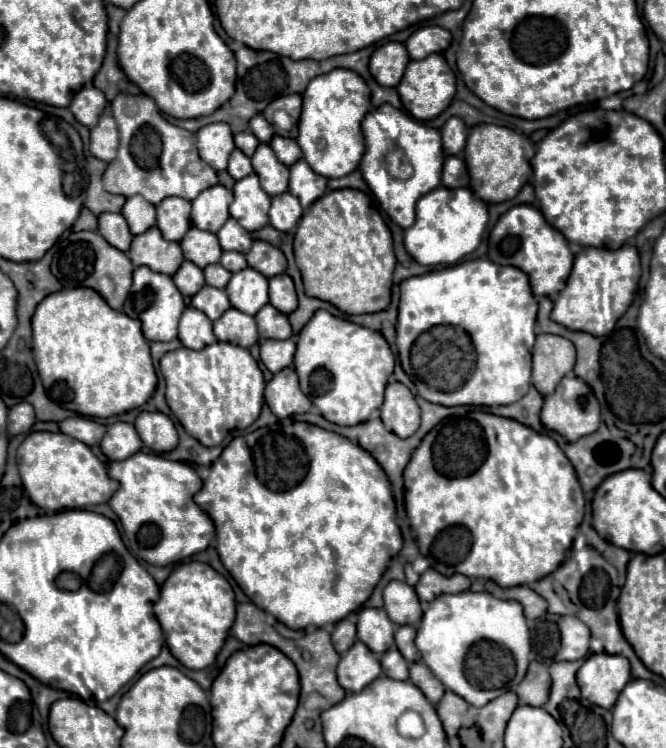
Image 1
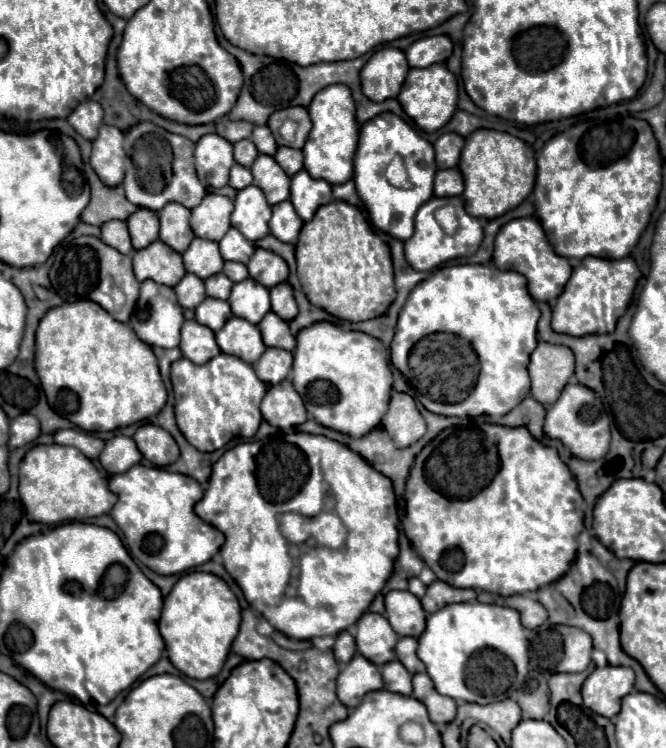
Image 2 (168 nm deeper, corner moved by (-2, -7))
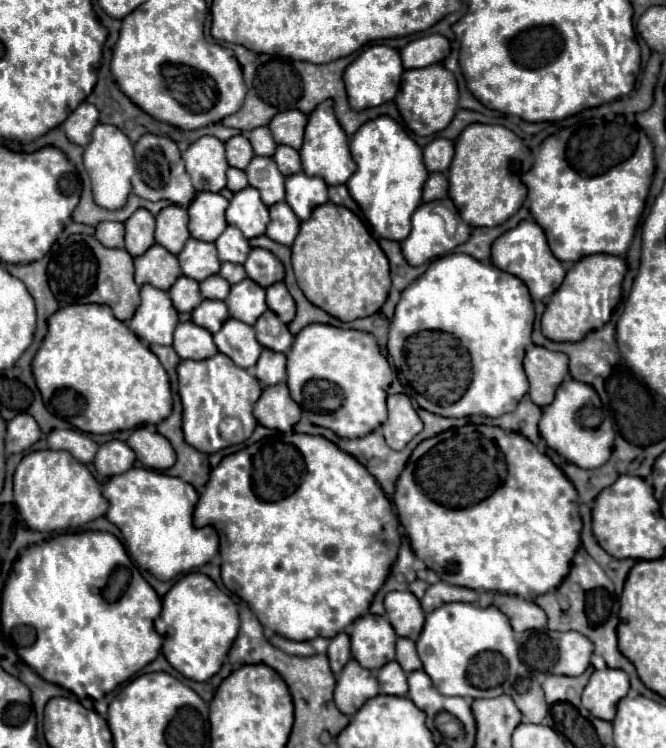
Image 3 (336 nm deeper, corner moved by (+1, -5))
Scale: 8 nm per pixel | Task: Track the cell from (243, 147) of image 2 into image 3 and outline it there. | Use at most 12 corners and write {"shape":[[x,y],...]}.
{"shape":[[239,134],[225,142],[227,162],[239,170],[251,162],[253,148]]}

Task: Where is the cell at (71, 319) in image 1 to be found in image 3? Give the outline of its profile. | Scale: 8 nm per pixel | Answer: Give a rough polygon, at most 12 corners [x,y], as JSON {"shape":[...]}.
{"shape":[[103,304],[47,322],[33,376],[87,434],[169,416],[159,358]]}

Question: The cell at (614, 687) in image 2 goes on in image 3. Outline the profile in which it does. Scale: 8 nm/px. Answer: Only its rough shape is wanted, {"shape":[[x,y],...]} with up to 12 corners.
{"shape":[[595,670],[581,704],[601,720],[613,720],[629,692],[623,670]]}

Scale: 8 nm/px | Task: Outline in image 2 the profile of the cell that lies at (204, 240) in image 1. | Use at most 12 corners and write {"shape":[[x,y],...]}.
{"shape":[[194,238],[182,256],[202,280],[222,272],[218,244]]}

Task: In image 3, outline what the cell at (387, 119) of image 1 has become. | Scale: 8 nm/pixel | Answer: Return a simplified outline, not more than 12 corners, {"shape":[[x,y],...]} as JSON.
{"shape":[[391,116],[351,136],[347,188],[371,230],[405,240],[429,176]]}

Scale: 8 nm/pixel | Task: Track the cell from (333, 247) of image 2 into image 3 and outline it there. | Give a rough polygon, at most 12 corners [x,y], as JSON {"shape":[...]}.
{"shape":[[345,206],[291,246],[307,300],[341,322],[387,300],[389,260]]}

